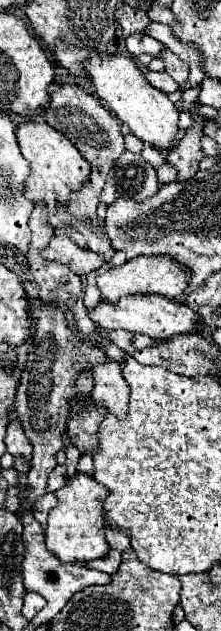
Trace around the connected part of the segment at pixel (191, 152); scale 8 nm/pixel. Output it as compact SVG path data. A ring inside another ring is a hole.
M190 111L190 115L194 117L194 125L186 129L186 135L182 137L180 145L176 149L172 149L166 157L168 163L178 167L178 181L186 181L188 177L194 177L198 171L198 163L204 157L204 153L202 153L204 119L196 111Z

